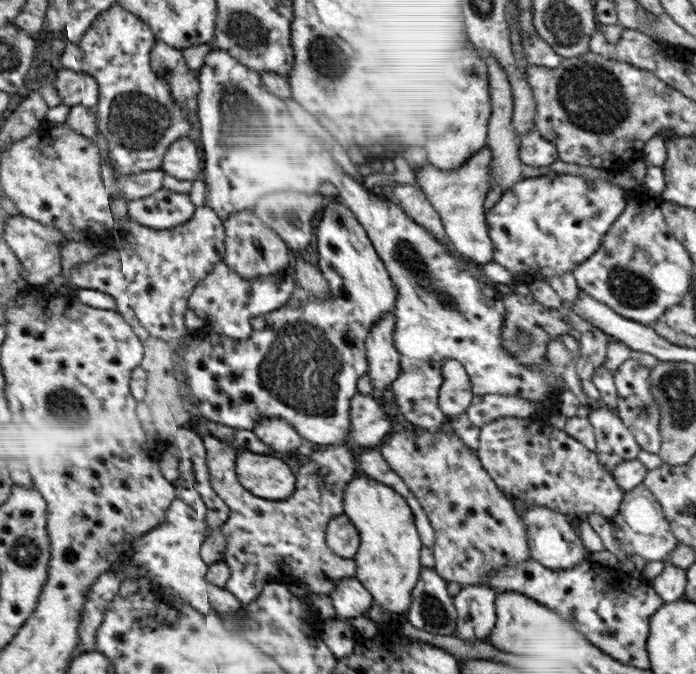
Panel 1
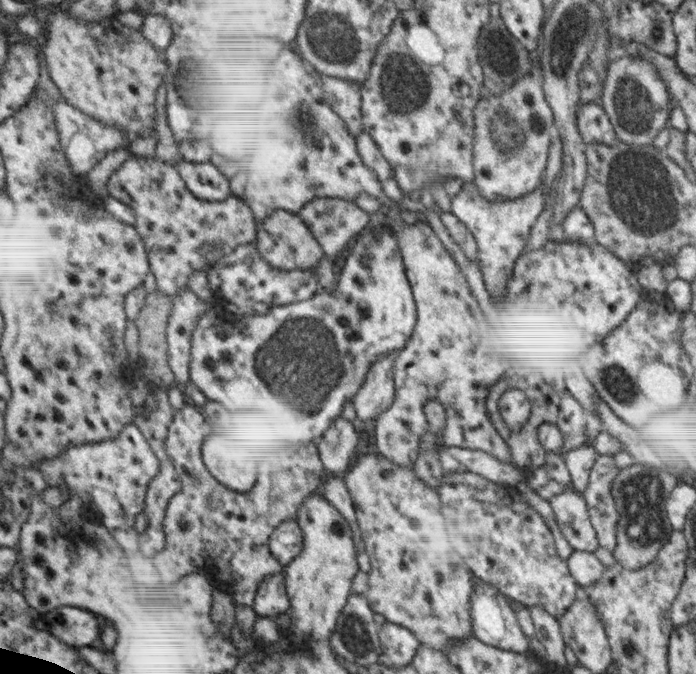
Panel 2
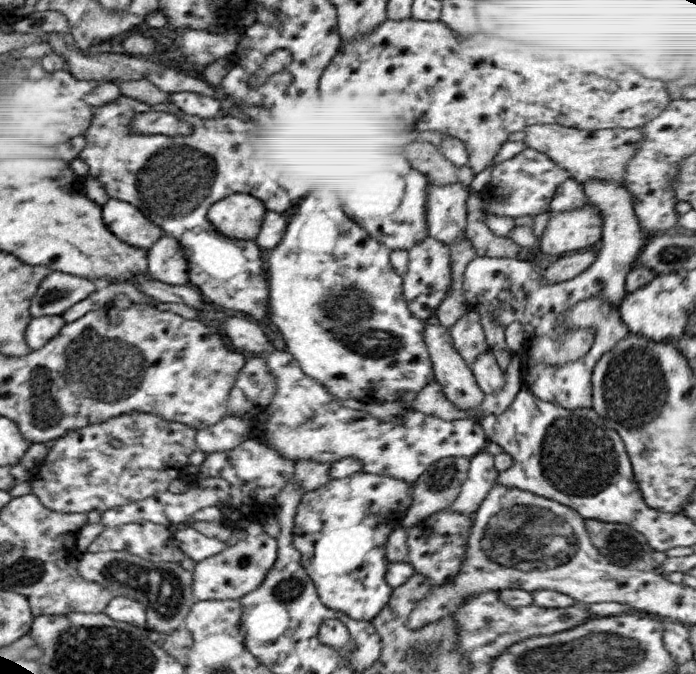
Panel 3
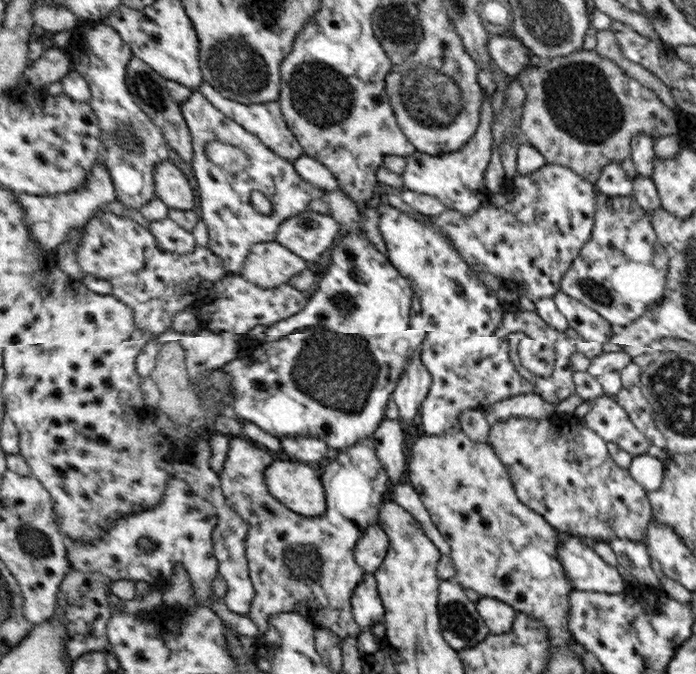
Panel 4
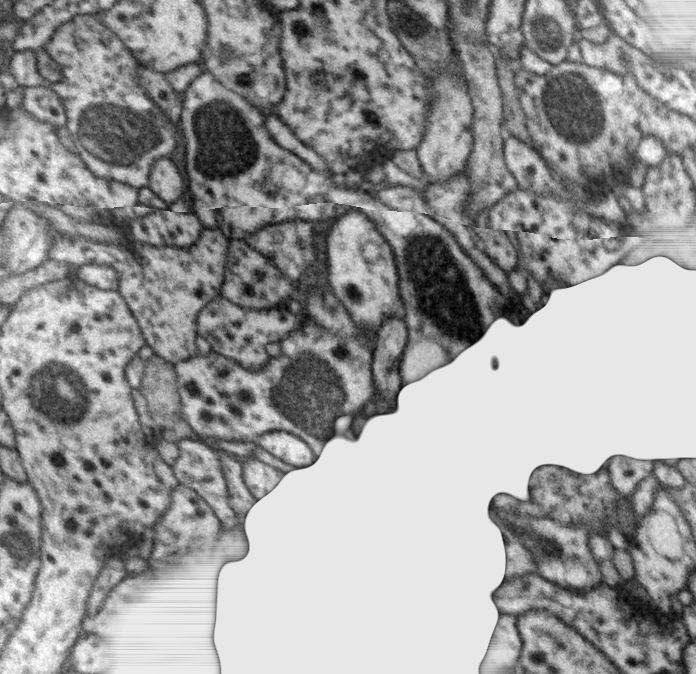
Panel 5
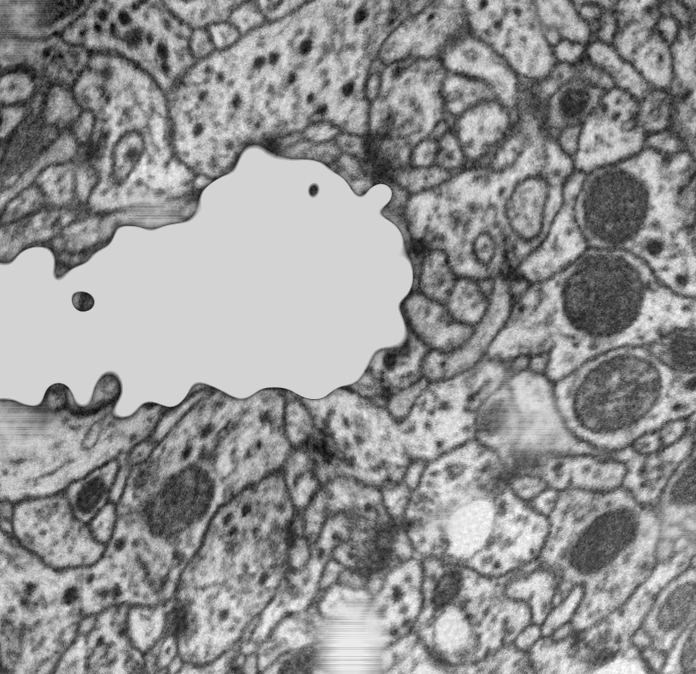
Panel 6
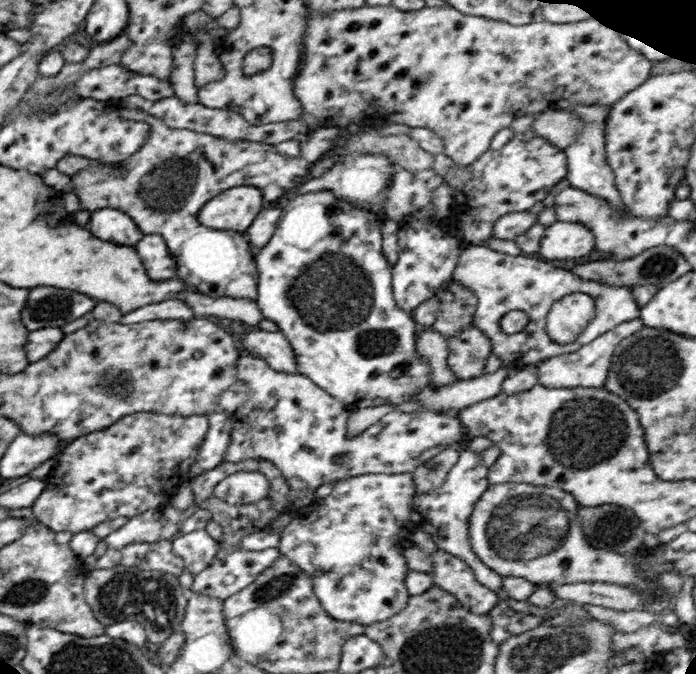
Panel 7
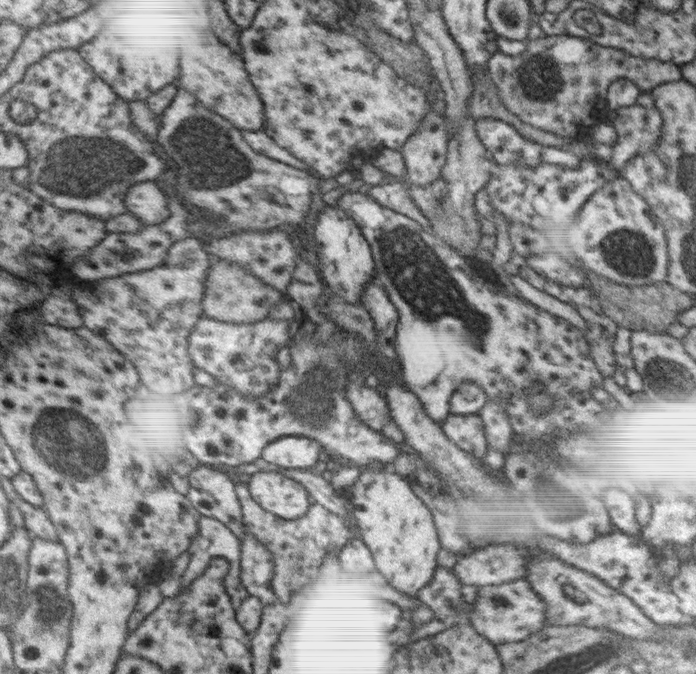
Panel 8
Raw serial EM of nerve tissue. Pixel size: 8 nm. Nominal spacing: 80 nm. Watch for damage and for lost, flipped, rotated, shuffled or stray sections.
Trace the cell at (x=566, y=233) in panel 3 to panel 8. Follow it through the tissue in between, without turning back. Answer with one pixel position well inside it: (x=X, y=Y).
(x=147, y=200)

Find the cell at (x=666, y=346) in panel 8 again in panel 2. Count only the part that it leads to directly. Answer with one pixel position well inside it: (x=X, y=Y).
(x=602, y=513)

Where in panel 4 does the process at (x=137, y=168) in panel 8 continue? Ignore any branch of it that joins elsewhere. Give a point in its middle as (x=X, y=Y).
(x=132, y=139)

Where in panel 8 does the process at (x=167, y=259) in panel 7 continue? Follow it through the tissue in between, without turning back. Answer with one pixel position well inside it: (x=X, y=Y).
(x=355, y=560)

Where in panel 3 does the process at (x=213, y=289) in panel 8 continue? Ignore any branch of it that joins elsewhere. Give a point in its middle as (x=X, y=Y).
(x=468, y=338)

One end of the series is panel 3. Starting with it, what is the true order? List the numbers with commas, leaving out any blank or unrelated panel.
3, 6, 7, 4, 2, 1, 5, 8

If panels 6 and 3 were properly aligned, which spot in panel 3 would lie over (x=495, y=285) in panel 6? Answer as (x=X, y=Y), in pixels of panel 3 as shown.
(x=509, y=372)

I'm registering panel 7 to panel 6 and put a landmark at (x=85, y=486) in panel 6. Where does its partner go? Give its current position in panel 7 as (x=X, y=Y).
(x=54, y=300)

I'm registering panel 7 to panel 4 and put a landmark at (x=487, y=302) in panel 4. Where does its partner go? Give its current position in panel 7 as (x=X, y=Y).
(x=312, y=481)

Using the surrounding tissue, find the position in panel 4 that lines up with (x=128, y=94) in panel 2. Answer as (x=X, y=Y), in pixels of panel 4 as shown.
(x=65, y=163)

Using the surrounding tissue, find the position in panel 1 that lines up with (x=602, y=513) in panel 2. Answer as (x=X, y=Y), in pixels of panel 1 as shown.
(x=636, y=415)

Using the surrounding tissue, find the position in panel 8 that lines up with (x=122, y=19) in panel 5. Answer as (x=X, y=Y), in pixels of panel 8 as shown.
(x=97, y=53)

